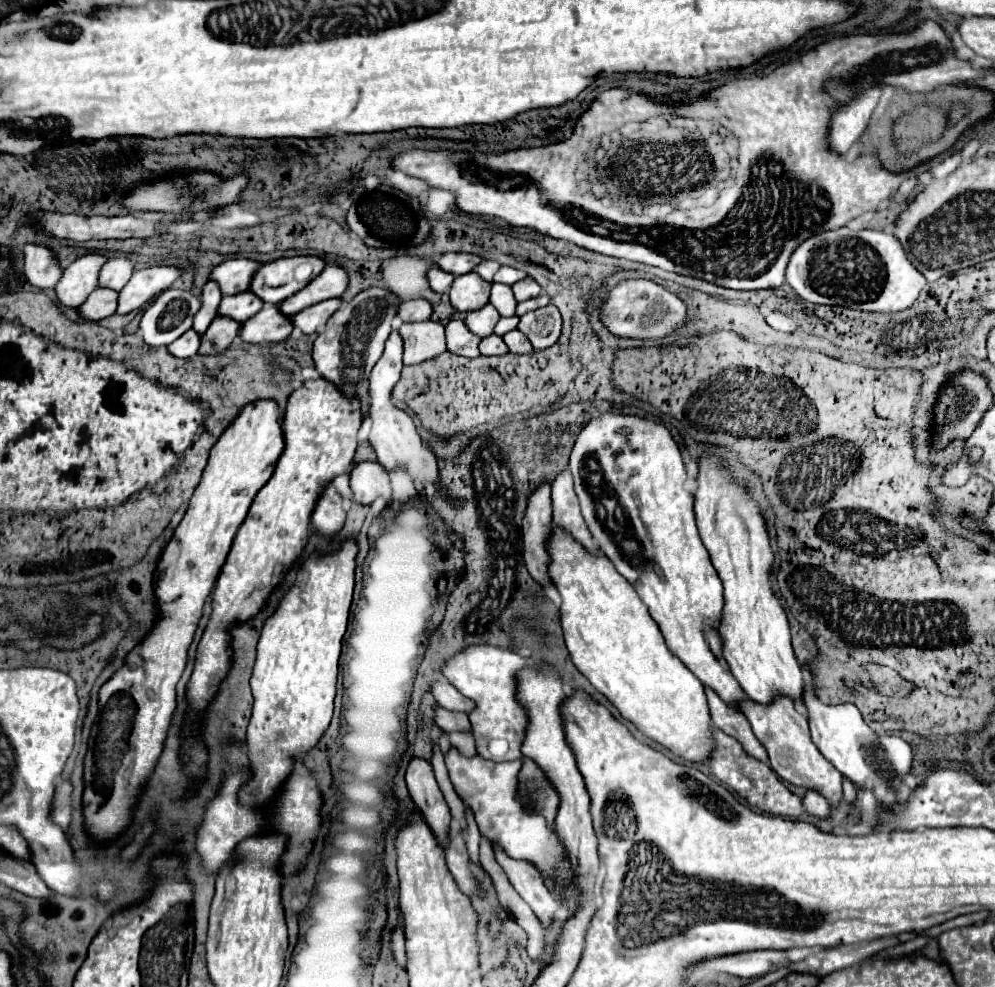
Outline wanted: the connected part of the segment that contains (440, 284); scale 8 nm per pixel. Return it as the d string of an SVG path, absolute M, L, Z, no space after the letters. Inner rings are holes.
M433 266L431 270L429 270L429 282L431 282L431 288L435 290L435 292L449 292L449 288L451 288L451 282L455 280L455 276L453 274L447 274L445 270L439 270L437 266Z

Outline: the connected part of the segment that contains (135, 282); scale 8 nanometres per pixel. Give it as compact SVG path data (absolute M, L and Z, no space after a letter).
M149 266L137 270L119 294L117 314L129 314L141 308L151 298L167 290L183 272L185 270L177 266Z

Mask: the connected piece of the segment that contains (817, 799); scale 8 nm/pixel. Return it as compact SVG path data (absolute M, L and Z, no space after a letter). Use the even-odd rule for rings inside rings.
M807 792L805 798L803 798L803 808L807 814L815 816L815 818L829 818L831 816L831 810L829 810L829 804L823 796L819 796L817 792Z

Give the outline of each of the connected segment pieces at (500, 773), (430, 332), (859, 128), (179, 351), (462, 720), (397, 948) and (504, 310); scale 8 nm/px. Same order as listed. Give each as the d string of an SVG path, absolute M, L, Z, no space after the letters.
M451 748L445 762L457 794L473 808L481 834L485 834L491 842L497 842L511 858L523 858L533 862L543 872L549 884L557 882L557 878L563 880L563 874L569 874L567 864L563 864L563 848L555 832L547 830L545 820L541 816L525 814L523 806L517 804L513 798L517 792L517 772L521 768L519 760L497 764L487 762L479 756L465 758L455 748Z
M415 322L415 324L401 324L399 326L403 338L403 362L419 364L443 354L445 348L445 328L439 322Z
M875 86L833 112L829 142L839 154L845 154L853 146L853 142L861 136L873 108L877 106L879 96L881 96L881 88Z
M187 330L187 334L183 334L181 338L177 338L169 348L169 352L177 358L191 358L197 354L199 350L199 338L201 334L195 334L195 330Z
M445 708L437 710L435 724L439 728L443 728L445 732L467 732L467 730L471 730L467 714L463 714L463 712L449 712Z
M399 924L397 930L395 930L395 934L393 934L393 954L395 954L397 964L405 968L407 958L405 958L405 936L403 936L403 924Z
M493 284L491 288L491 300L489 300L501 316L515 316L515 308L517 308L517 300L513 296L511 286L505 284Z

